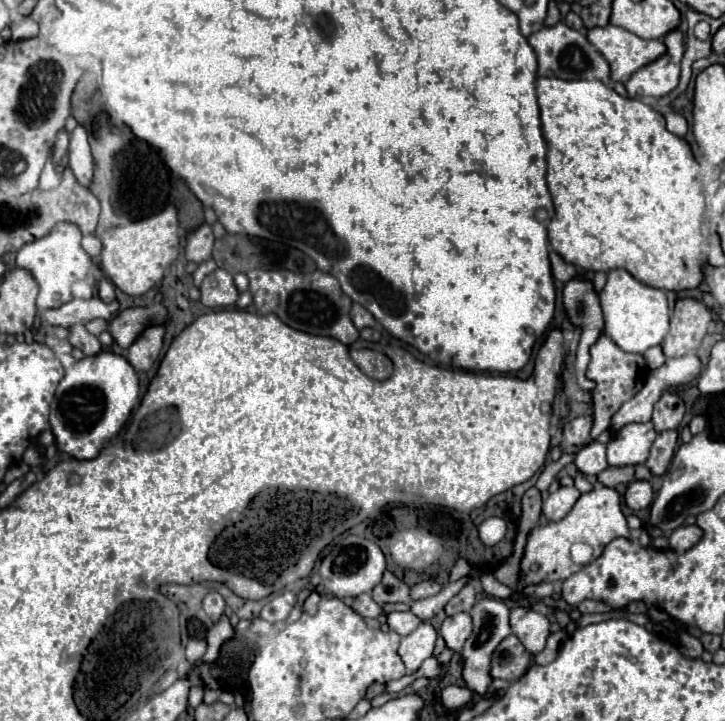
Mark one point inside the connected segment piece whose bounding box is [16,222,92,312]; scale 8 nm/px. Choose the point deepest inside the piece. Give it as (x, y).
(57, 260)

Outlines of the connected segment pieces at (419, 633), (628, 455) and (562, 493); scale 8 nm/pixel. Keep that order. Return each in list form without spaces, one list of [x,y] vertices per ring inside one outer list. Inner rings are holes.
[[[422,622],[412,634],[404,636],[398,648],[400,658],[404,660],[408,672],[414,672],[420,668],[420,664],[432,656],[434,642],[436,642],[436,630],[430,622]]]
[[[640,422],[624,426],[614,440],[606,444],[610,466],[634,466],[644,464],[650,454],[650,446],[656,438],[654,422]]]
[[[560,486],[554,494],[548,496],[548,500],[544,502],[544,516],[546,520],[550,522],[558,522],[562,520],[570,510],[572,506],[576,504],[576,500],[580,498],[580,492],[576,488],[566,488],[566,486]]]

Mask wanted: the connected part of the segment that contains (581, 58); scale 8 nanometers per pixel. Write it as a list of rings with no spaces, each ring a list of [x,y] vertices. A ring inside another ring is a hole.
[[[558,22],[552,28],[542,28],[540,32],[528,36],[530,46],[538,56],[538,76],[556,76],[562,80],[600,80],[610,84],[610,66],[606,58],[590,44],[590,40],[566,24]]]

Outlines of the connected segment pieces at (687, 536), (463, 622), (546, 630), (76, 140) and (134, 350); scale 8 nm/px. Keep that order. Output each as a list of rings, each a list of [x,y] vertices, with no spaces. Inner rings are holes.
[[[680,526],[670,534],[668,542],[670,542],[672,550],[684,552],[684,550],[692,548],[700,540],[700,536],[702,536],[702,530],[698,526]]]
[[[464,612],[448,616],[440,628],[440,636],[444,638],[446,646],[454,652],[462,650],[470,634],[472,634],[472,620],[470,620],[470,614],[464,614]]]
[[[516,606],[510,610],[510,626],[530,654],[544,650],[550,636],[550,622],[544,614],[534,612],[532,608]]]
[[[78,124],[70,134],[70,152],[68,152],[68,168],[72,170],[74,178],[84,186],[90,188],[94,176],[94,158],[92,148],[88,142],[88,130],[84,124]]]
[[[164,324],[148,326],[128,348],[128,362],[136,370],[148,370],[160,356],[164,344]]]

